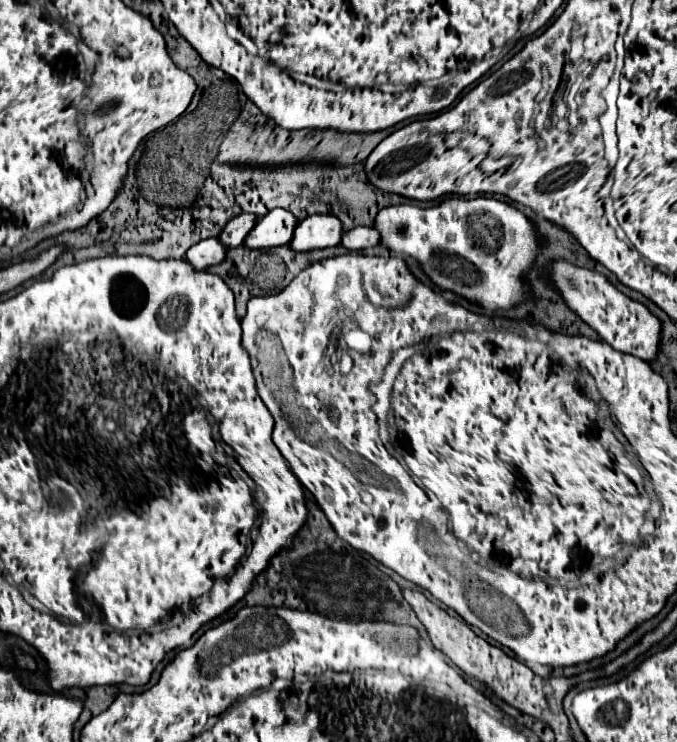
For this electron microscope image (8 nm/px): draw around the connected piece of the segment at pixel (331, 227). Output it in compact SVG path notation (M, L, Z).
M314 214L296 226L288 246L294 252L310 252L318 248L336 246L340 244L340 238L342 238L342 224L336 216Z

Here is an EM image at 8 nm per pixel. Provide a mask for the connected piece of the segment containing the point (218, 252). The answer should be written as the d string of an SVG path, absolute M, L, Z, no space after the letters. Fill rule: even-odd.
M208 238L194 244L194 248L186 252L184 260L192 264L196 270L206 270L212 264L220 264L224 256L226 256L226 248L216 238Z

